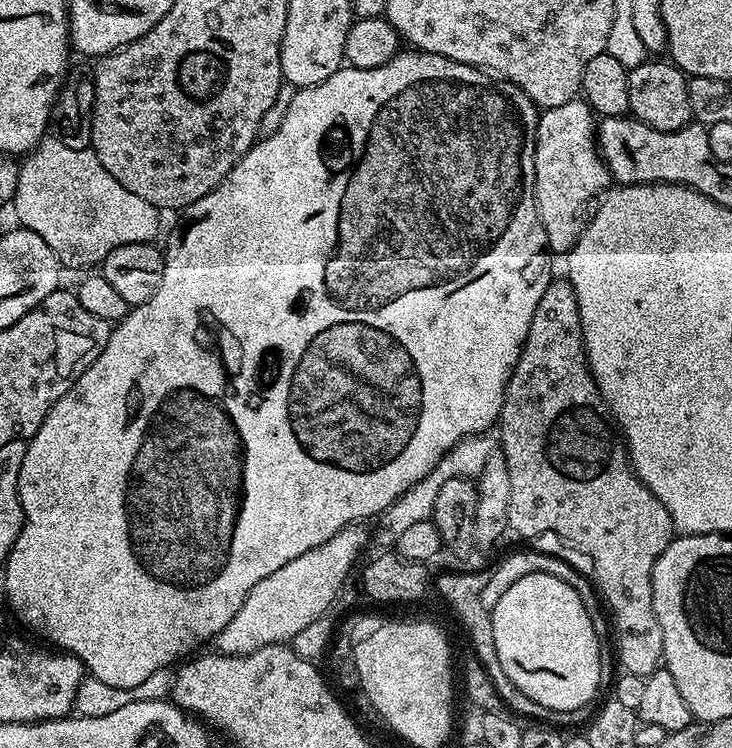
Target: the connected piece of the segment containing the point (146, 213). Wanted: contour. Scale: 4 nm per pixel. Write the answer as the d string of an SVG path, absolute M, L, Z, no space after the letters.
M45 134L36 147L23 157L19 170L16 192L10 201L10 208L16 211L15 223L26 230L34 230L34 234L38 234L38 238L42 238L42 242L54 250L65 269L99 265L106 254L118 246L150 244L157 239L161 209L146 202L146 198L138 198L138 194L130 194L130 190L126 190L126 186L122 186L122 182L111 176L102 162L98 162L91 148L70 150L70 146L58 142L55 134Z

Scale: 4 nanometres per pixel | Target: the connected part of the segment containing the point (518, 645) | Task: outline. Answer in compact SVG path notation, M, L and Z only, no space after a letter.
M526 574L526 578L518 578L502 594L502 598L490 609L494 626L494 650L498 650L498 662L502 662L502 670L506 670L506 678L526 694L538 706L549 713L576 712L584 708L596 696L600 688L600 635L594 626L590 614L586 614L586 606L582 606L582 598L574 586L566 586L562 578L554 578L554 574Z

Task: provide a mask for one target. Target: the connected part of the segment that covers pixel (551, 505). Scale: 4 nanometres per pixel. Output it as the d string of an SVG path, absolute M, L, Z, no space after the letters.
M554 278L546 286L546 294L538 301L538 307L534 310L534 322L530 322L530 334L526 334L526 342L520 348L520 357L512 371L512 377L508 379L508 385L504 391L504 401L500 407L500 419L498 421L498 448L506 454L506 464L510 466L510 502L507 527L520 536L540 536L543 532L553 532L564 540L569 540L576 548L581 548L592 559L591 579L594 587L602 597L606 605L607 615L610 617L610 628L616 635L616 656L620 659L621 669L635 676L648 677L650 673L661 667L664 658L664 643L662 642L662 626L658 626L658 618L654 614L654 602L652 601L652 575L654 574L654 562L666 550L668 543L674 539L672 519L658 502L653 492L637 478L636 471L632 468L632 461L628 459L628 449L624 435L620 433L620 427L612 416L612 411L602 398L598 390L592 371L588 369L588 352L584 349L584 335L582 334L582 322L578 314L578 298L574 294L574 286L567 278Z

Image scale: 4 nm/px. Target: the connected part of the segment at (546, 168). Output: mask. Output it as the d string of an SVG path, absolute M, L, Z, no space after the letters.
M583 98L545 108L539 113L534 150L534 190L536 213L542 222L542 230L546 230L549 253L572 251L600 209L599 203L588 203L592 199L595 201L609 187L608 168L600 158L596 143L597 127L597 117Z

